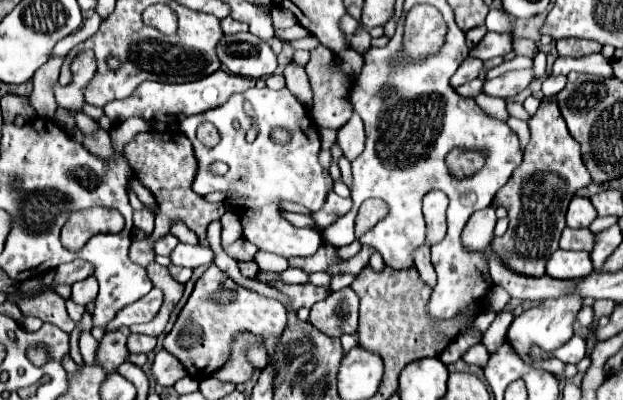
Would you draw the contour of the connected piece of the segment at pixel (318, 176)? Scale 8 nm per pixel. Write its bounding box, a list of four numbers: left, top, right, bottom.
[181,87,331,259]

